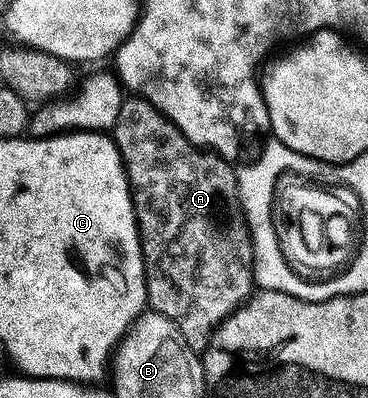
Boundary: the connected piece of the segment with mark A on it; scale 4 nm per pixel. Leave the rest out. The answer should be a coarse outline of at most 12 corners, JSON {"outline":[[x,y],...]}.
{"outline":[[124,100],[147,303],[203,351],[257,289],[232,162]]}

